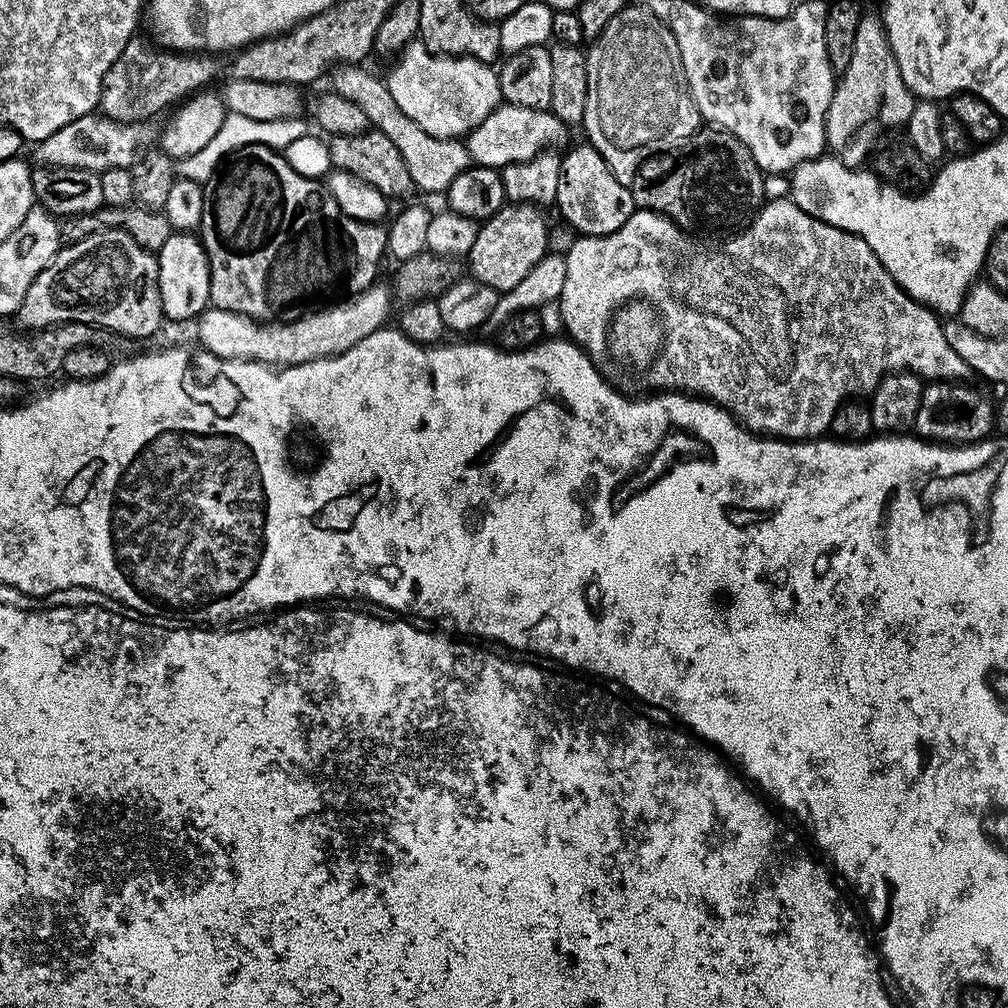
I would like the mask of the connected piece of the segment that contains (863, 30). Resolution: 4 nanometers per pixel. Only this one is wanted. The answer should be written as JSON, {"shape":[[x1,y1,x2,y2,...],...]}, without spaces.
{"shape":[[861,15,858,34,854,34,850,66,839,73,836,89,830,98,830,110,826,110,824,139,827,151,844,164,863,165,887,128,907,125,917,102,917,97,902,82,898,62,884,32,883,19,879,15]]}

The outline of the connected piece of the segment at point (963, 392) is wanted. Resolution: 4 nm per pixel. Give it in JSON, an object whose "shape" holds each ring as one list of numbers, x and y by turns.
{"shape":[[968,382,925,383,920,395,918,414,912,423,915,435,921,440,951,442,956,446,989,439,996,422,994,400,970,385]]}

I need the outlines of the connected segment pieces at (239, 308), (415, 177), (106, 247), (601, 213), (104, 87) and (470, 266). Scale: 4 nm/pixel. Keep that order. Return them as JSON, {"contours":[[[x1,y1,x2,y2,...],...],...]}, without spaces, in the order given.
{"contours":[[[247,144,234,152,229,152,226,159,212,173,212,177,203,185,204,201,202,202,202,222,198,229,200,240,208,255,210,266,210,301,215,307,231,312,240,312,252,320,261,322,283,322,296,320,315,312,333,302,343,302,351,297,358,296,377,283,376,271,380,268,380,255,385,255,388,247,388,233,379,223,367,220,350,218,329,196,325,185,319,179,303,177,292,169,277,149,267,148,265,144]],[[346,64,337,67,331,73,331,80,334,91,342,98,350,98,350,102,362,106,369,125,386,134,390,142,397,146,410,170,412,183,418,190,445,193,454,178,471,165,470,154,463,141,438,139,437,136,427,134,416,122,406,118,402,110,398,110,398,102,394,102,387,83,381,77,379,80,378,77,371,76,364,66]],[[100,228,72,245,61,247,56,256,30,282,30,290,26,290,26,298,22,298,22,306,18,313,19,327,24,330,48,328,52,324,65,324,73,320,83,324,94,324,97,328,109,328,113,334,125,332,128,336,140,340,143,336,152,336,165,323,162,302,158,294,158,262,155,255,146,251,130,234,113,228]],[[581,142,577,148,563,153,554,208,560,211,561,218,580,236,610,234,621,228,638,211,631,187,614,178,602,154,598,154,596,147,587,142]],[[133,38,129,41,101,82,99,111,119,124,151,121,151,116,158,115,167,104,175,105,181,98,197,93,220,72,215,55,157,50,145,40]],[[505,203,498,214,483,221,474,238,473,248,466,255,466,268,471,279,490,286,494,291,509,292,538,266,538,262,549,251,548,224,535,204]]]}

